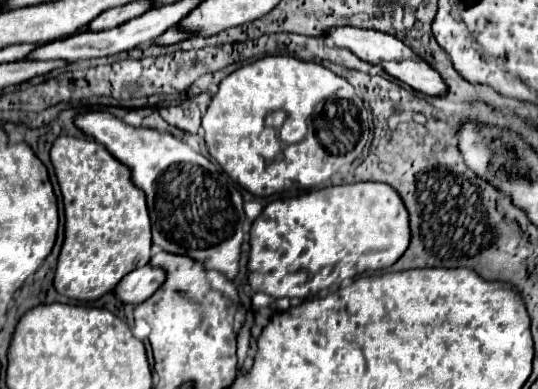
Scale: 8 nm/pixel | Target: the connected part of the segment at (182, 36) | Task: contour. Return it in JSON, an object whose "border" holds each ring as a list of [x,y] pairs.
{"border":[[[174,26],[174,28],[166,30],[166,32],[156,40],[156,44],[166,46],[166,44],[176,44],[176,42],[180,42],[180,40],[188,40],[188,38],[192,38],[192,36],[186,36],[186,32],[182,32],[182,30],[178,30],[178,28]]]}

